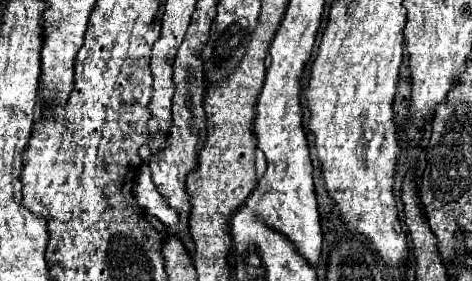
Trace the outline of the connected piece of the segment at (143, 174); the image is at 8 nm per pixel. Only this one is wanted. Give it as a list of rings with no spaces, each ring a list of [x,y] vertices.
[[[141,165],[139,167],[137,181],[135,181],[135,197],[137,197],[139,207],[145,213],[157,217],[169,229],[175,229],[179,225],[179,213],[177,213],[177,209],[171,209],[167,205],[165,197],[159,195],[159,191],[155,189],[155,185],[151,181],[151,173],[149,173],[149,167],[147,165]]]

